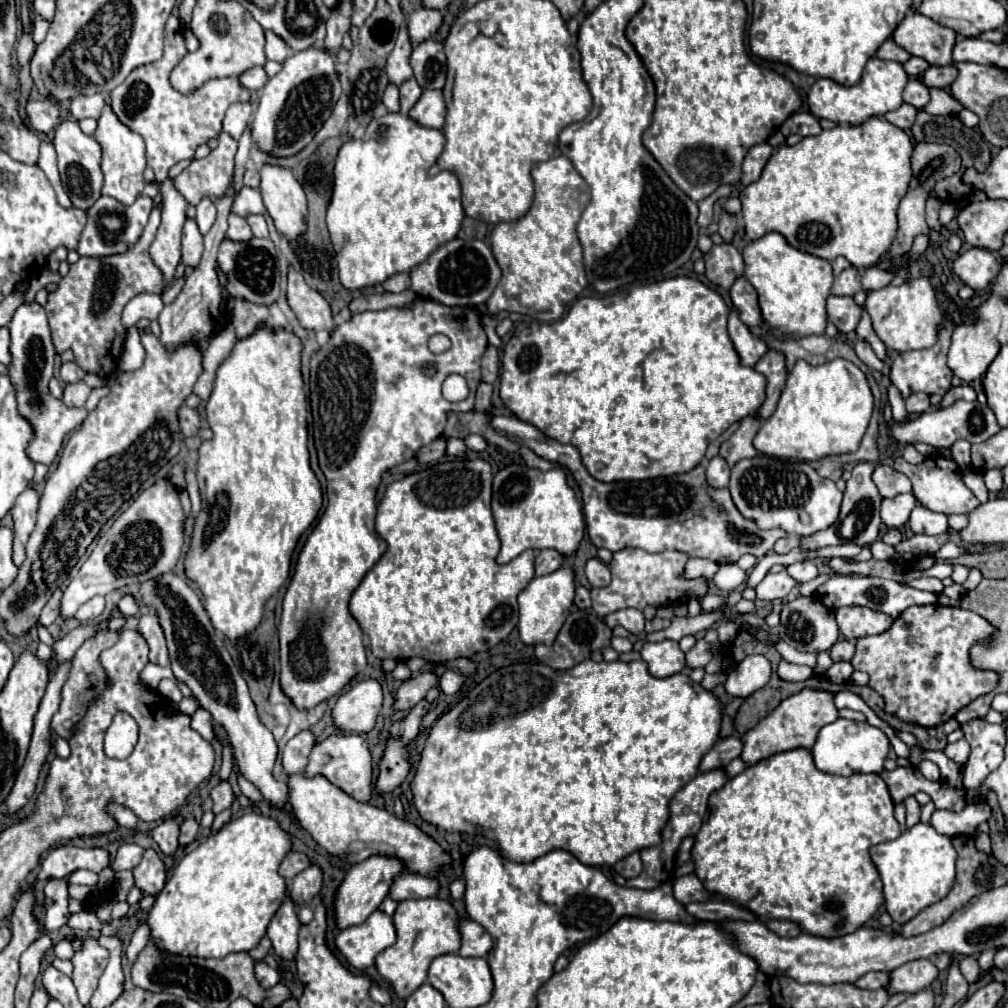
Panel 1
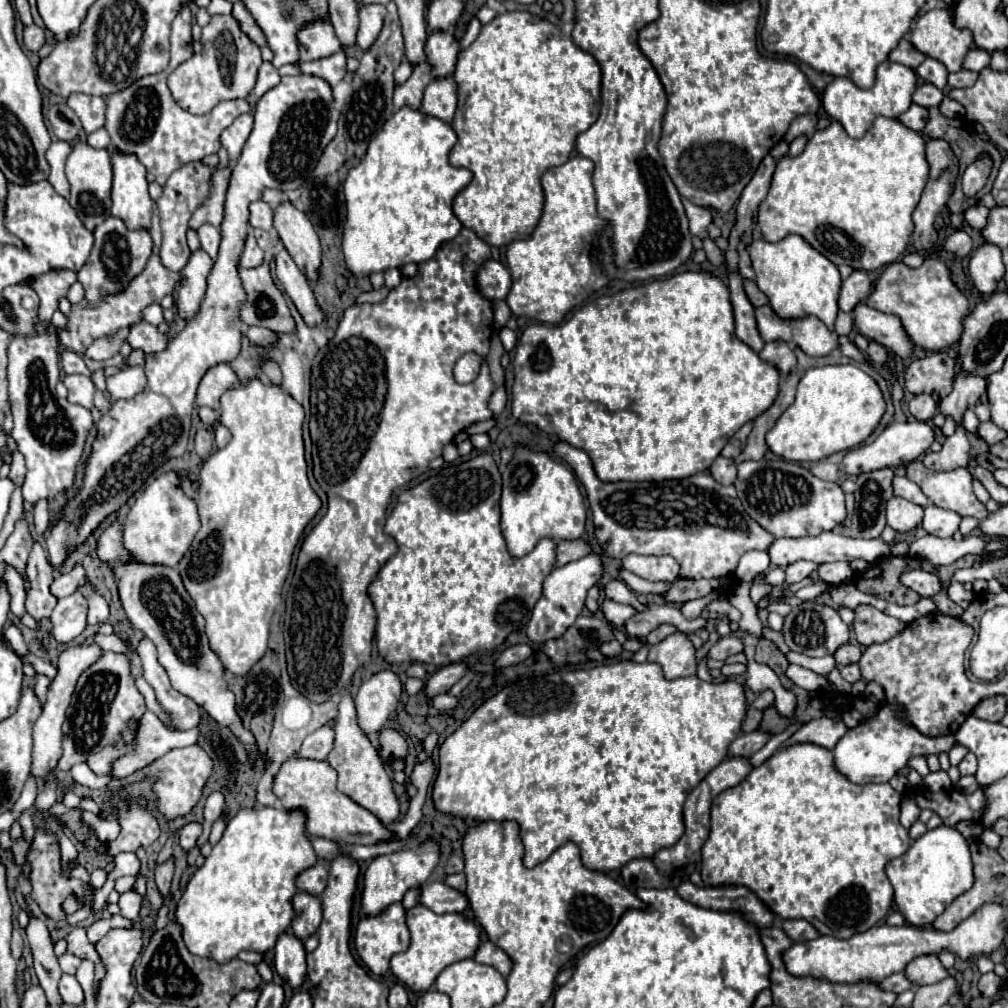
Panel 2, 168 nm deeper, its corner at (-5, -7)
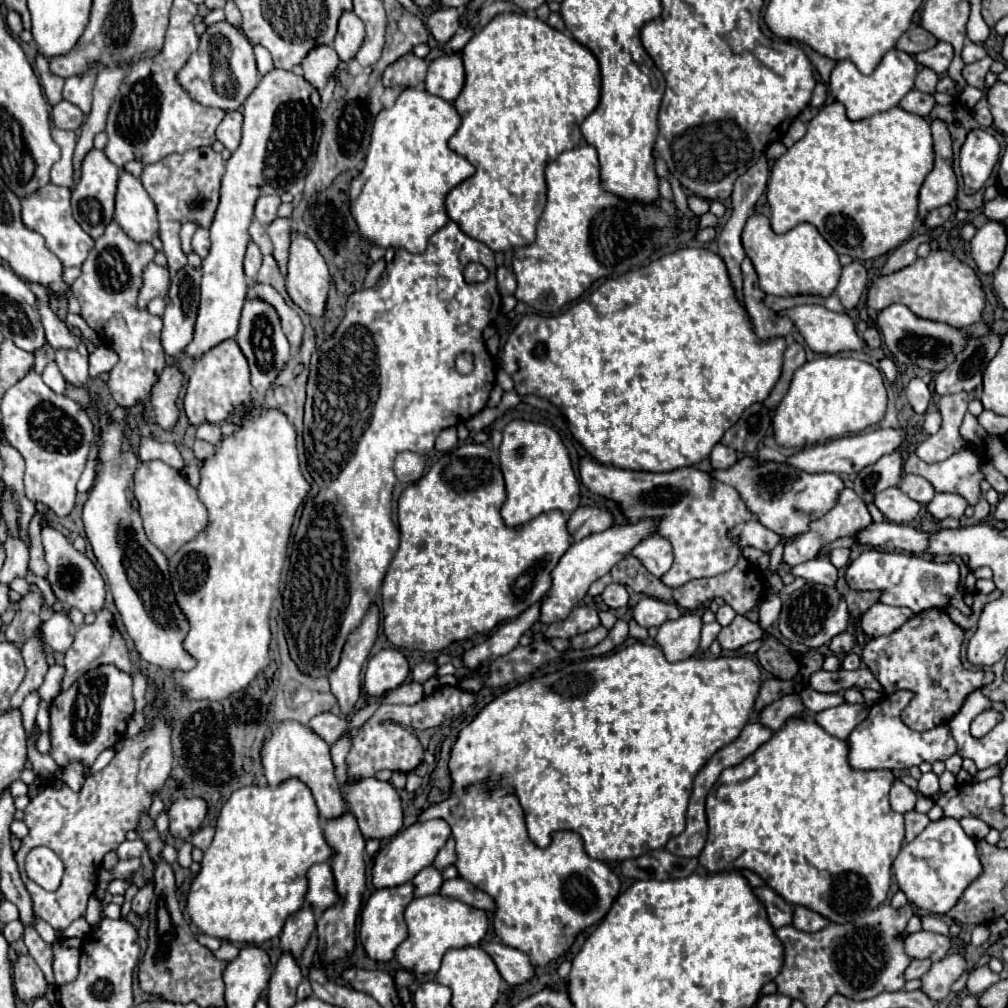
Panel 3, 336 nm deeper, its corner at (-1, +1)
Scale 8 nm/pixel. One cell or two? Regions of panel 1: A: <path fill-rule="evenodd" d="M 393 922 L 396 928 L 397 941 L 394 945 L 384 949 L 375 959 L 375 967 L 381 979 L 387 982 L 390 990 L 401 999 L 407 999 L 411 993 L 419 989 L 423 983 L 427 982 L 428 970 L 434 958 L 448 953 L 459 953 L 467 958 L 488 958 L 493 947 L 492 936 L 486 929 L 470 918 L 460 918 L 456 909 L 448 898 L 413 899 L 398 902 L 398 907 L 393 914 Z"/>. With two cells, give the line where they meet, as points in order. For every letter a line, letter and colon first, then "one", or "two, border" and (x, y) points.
A: two, border (461, 918), (459, 920), (459, 952)

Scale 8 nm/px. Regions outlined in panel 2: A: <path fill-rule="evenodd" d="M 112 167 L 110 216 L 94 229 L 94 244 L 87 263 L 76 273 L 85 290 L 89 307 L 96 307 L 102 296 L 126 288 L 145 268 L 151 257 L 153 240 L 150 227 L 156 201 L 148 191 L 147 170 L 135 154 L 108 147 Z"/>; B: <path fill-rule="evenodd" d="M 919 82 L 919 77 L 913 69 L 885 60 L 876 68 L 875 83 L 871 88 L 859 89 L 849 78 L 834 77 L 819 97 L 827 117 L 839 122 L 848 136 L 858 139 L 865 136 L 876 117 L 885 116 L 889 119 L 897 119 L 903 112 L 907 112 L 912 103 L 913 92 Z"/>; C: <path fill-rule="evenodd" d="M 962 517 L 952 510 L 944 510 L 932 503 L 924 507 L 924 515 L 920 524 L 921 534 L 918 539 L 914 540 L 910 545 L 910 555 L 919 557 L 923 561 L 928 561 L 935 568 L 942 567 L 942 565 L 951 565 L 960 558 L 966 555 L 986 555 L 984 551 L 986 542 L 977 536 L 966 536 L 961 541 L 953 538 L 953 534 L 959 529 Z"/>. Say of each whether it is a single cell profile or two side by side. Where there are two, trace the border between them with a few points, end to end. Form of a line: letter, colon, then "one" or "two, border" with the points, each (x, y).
A: two, border (110, 215), (115, 215), (131, 229), (139, 227), (149, 229)
B: one
C: two, border (922, 533), (931, 533), (940, 537), (952, 537)

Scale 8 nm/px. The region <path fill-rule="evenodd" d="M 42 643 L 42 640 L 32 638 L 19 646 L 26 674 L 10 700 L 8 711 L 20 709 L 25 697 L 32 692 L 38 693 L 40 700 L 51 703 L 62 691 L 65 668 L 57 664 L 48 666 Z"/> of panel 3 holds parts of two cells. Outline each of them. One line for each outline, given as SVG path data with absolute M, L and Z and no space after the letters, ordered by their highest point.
M32 638L19 646L24 659L26 674L10 700L8 711L20 709L25 697L32 692L38 693L39 687L43 685L44 676L50 667L46 662L45 654L43 654L42 643L42 640Z
M55 664L48 668L48 672L43 679L43 685L38 690L40 700L51 703L60 694L64 674L65 668L61 665Z

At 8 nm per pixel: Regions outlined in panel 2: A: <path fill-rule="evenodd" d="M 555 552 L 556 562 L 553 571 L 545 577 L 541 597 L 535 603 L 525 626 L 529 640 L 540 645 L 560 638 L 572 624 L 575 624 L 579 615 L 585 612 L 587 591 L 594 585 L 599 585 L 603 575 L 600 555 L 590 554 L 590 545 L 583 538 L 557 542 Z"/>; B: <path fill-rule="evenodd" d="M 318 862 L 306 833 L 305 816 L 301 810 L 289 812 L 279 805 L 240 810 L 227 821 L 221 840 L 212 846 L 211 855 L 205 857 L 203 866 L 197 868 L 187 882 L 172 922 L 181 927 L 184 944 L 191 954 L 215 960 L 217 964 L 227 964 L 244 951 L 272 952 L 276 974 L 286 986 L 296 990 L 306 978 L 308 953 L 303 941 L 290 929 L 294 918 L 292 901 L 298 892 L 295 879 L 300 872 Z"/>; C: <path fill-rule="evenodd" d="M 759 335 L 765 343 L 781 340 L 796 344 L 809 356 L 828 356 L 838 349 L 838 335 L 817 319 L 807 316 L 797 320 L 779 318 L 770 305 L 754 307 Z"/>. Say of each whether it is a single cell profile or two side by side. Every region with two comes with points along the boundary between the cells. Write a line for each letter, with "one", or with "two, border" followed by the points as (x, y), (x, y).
A: two, border (589, 553), (559, 567), (554, 567)
B: two, border (289, 929), (283, 931), (276, 938), (272, 952)
C: one

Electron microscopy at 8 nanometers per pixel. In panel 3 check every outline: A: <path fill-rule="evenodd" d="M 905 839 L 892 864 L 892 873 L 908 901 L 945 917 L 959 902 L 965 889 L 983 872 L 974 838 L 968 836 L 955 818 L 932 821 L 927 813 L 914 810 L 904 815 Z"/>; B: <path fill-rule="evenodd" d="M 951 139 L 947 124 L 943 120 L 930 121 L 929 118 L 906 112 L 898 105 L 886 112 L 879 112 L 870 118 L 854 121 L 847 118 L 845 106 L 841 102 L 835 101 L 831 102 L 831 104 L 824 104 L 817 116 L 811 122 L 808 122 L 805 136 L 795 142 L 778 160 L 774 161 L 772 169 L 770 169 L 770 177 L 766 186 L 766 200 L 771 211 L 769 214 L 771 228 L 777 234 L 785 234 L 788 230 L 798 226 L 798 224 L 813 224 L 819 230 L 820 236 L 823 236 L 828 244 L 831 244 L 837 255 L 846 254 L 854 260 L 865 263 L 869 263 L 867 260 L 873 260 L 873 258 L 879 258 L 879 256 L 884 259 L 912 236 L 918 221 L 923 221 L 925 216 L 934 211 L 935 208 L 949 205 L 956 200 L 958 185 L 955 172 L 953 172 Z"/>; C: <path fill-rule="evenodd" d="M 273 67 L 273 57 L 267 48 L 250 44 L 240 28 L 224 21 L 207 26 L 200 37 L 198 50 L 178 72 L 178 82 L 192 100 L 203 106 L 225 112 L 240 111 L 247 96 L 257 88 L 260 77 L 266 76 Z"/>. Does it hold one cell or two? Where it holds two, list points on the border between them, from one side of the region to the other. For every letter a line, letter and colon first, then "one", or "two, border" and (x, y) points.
A: two, border (931, 820), (911, 841), (905, 842)
B: two, border (930, 121), (934, 158), (933, 167), (920, 185), (917, 201), (919, 220)
C: two, border (254, 45), (253, 55), (260, 76)

